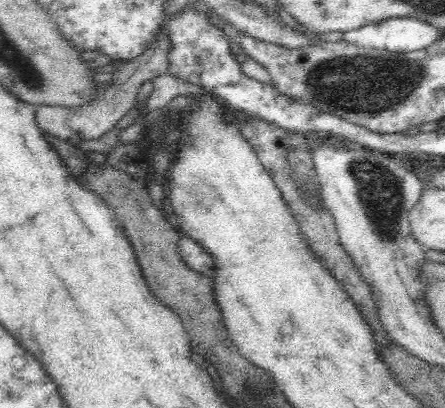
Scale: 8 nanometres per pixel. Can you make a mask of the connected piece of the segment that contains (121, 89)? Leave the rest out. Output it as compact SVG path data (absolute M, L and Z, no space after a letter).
M159 34L157 39L148 45L148 49L134 57L127 64L119 64L112 72L112 85L104 89L100 96L90 103L76 107L62 107L59 105L33 106L35 109L35 122L38 127L47 133L51 133L57 138L74 145L90 146L93 139L102 137L108 130L112 129L119 121L133 109L136 103L136 96L140 85L148 79L154 79L159 75L167 73L169 64L167 51L169 41L166 34Z

